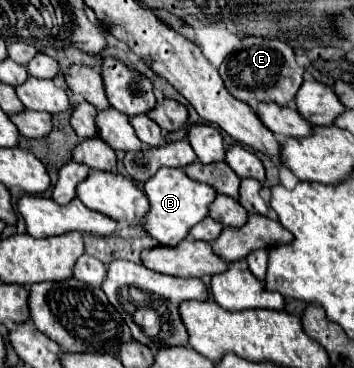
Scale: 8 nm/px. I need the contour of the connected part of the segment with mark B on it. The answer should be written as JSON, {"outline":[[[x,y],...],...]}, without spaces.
{"outline":[[[160,167],[154,173],[154,177],[150,177],[144,183],[144,193],[150,201],[150,211],[142,219],[142,227],[148,233],[148,237],[156,239],[160,245],[166,247],[178,245],[186,237],[190,227],[194,227],[208,215],[208,207],[216,197],[216,191],[210,185],[192,181],[190,177],[186,177],[182,169],[176,167]]]}

